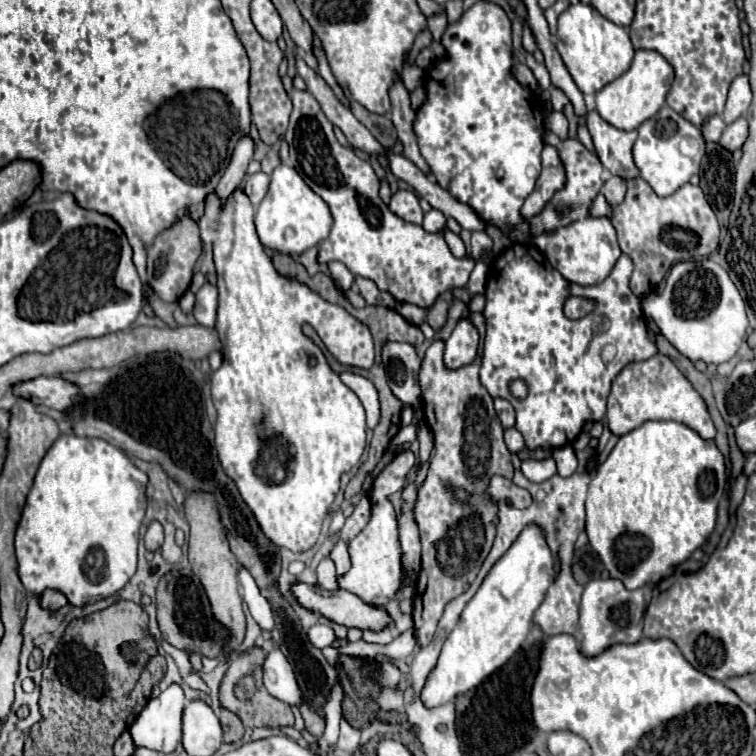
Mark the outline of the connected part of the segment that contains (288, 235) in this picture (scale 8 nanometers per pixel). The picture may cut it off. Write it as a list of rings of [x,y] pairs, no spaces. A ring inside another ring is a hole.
[[[280,163],[272,173],[268,195],[256,209],[254,223],[260,243],[264,247],[278,249],[290,255],[300,255],[306,249],[318,245],[324,237],[328,237],[332,227],[332,215],[328,211],[328,205],[304,183],[298,171]]]

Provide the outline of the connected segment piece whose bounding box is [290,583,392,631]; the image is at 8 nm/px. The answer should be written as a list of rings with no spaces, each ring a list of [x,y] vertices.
[[[296,583],[290,587],[290,591],[302,607],[344,627],[378,631],[392,621],[382,609],[372,609],[372,605],[364,605],[364,601],[344,589],[324,591],[316,585]]]

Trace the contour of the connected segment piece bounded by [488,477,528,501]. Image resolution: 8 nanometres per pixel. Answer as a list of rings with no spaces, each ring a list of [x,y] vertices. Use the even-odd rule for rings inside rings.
[[[492,477],[488,493],[490,493],[492,497],[496,497],[496,501],[508,499],[510,495],[528,495],[524,489],[512,485],[512,481],[510,481],[510,479],[504,479],[504,477]]]

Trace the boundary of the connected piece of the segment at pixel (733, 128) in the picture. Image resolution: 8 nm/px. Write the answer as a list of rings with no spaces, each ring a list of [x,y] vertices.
[[[740,117],[740,119],[736,119],[734,123],[730,123],[730,125],[724,129],[718,145],[720,145],[722,149],[726,149],[726,151],[732,153],[732,151],[736,151],[736,149],[740,149],[740,147],[744,145],[746,137],[748,137],[748,123],[746,123],[744,117]]]

